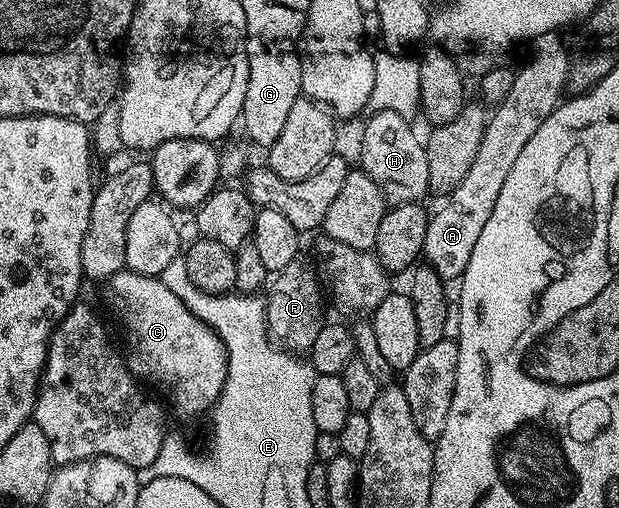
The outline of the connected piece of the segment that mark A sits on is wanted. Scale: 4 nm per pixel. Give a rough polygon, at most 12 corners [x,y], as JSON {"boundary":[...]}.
{"boundary":[[560,33],[488,115],[467,176],[426,226],[424,261],[465,273],[523,144],[562,101]]}

